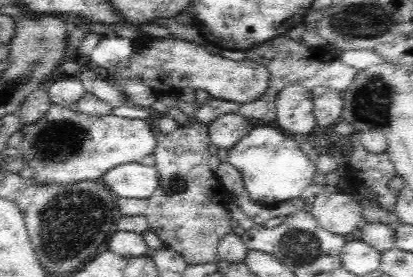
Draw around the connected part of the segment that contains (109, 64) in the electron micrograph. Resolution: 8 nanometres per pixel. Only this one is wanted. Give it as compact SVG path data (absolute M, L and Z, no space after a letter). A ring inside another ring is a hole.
M101 34L98 45L89 55L90 64L100 70L113 70L118 61L126 61L134 47L134 40L120 35Z

